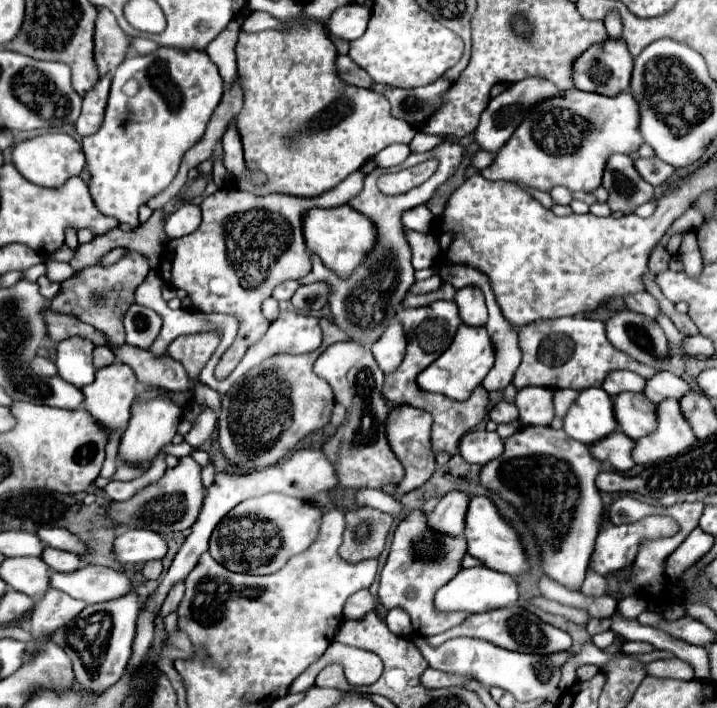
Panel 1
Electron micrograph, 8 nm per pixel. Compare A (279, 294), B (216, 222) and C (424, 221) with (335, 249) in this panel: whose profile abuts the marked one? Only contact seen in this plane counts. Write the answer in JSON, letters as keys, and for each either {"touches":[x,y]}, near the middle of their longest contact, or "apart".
{"A":"apart","B":{"touches":[304,217]},"C":"apart"}

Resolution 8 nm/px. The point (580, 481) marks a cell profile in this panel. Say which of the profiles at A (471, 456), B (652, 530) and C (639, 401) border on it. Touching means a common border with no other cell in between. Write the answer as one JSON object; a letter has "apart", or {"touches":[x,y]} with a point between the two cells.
{"A":{"touches":[498,456]},"B":{"touches":[594,547]},"C":"apart"}

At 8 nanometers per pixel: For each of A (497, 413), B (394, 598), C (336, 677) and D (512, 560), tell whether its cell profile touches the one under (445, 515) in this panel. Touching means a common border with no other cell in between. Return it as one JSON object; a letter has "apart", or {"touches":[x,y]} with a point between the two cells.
{"A":"apart","B":{"touches":[441,531]},"C":"apart","D":{"touches":[465,516]}}

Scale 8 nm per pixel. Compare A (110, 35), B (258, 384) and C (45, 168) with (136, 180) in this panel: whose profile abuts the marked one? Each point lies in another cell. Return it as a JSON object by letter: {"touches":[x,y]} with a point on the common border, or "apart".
{"A":{"touches":[120,62]},"B":"apart","C":{"touches":[84,155]}}

